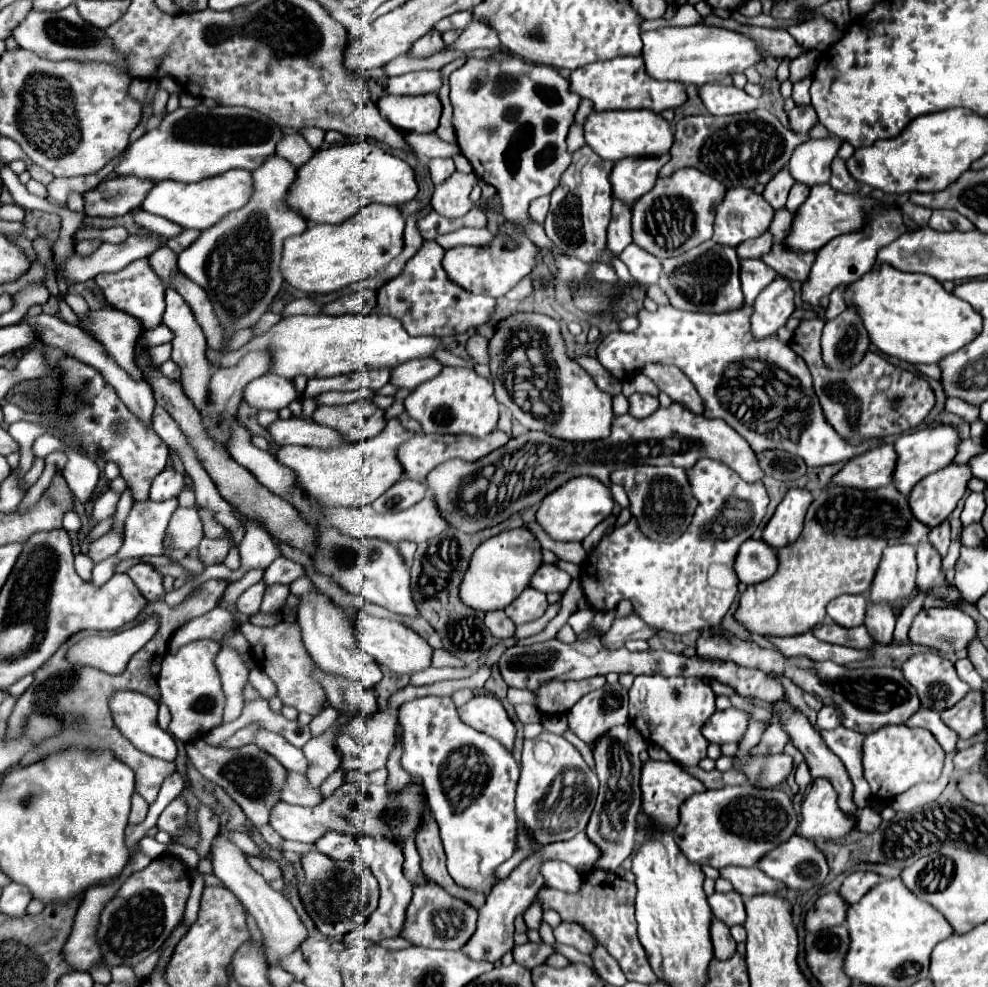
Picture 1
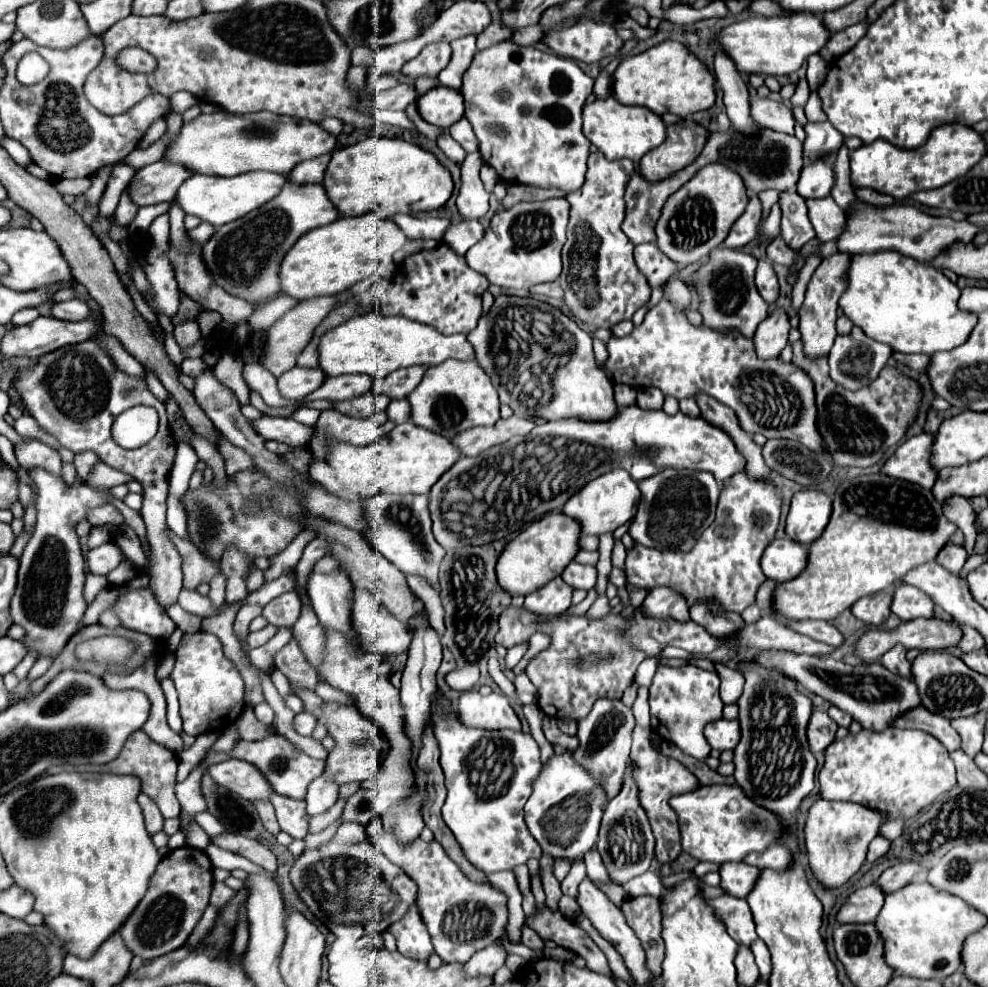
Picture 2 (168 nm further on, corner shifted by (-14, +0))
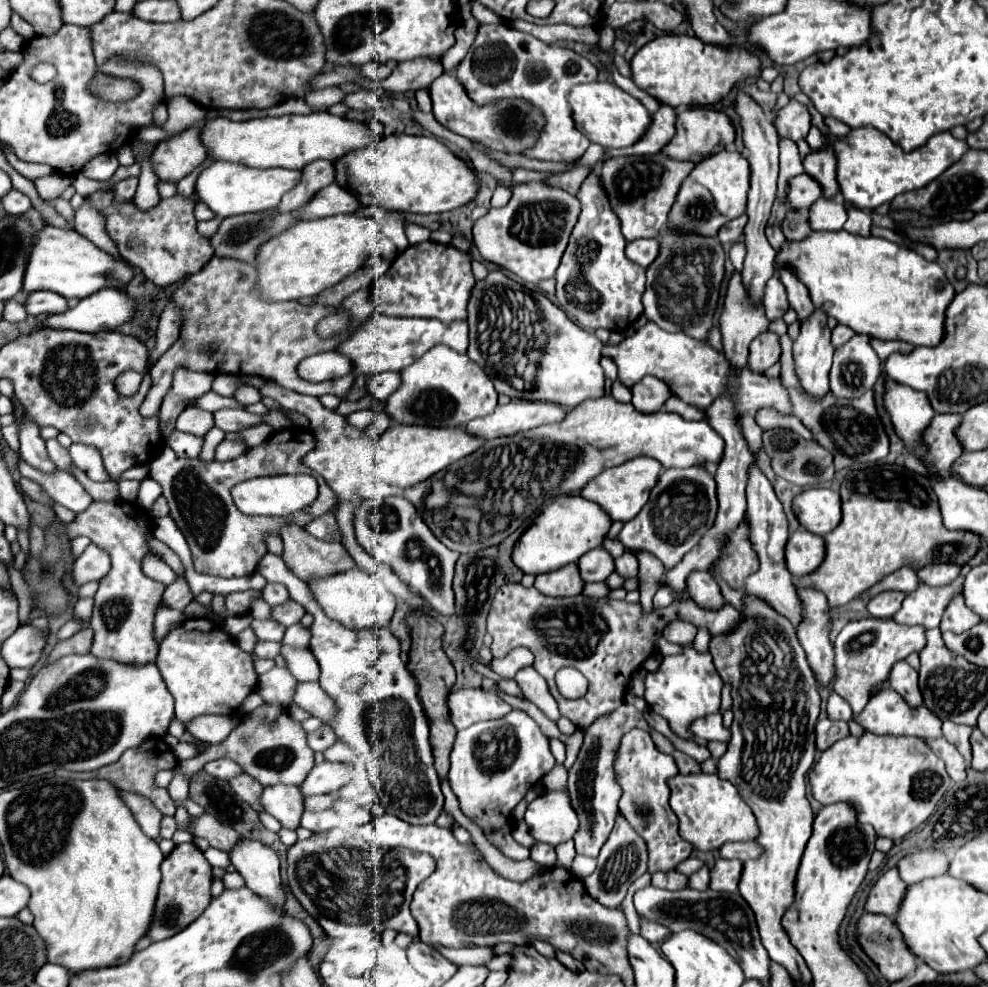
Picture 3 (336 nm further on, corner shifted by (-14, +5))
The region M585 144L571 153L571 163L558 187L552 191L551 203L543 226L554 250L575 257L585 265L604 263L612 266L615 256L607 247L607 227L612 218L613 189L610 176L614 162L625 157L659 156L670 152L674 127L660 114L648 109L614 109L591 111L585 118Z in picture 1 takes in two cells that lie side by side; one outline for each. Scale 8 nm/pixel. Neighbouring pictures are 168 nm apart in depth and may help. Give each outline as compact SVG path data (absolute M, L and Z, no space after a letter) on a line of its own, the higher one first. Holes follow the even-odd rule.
M614 109L591 111L585 118L584 140L592 152L607 161L624 160L625 157L659 156L670 152L674 127L660 114L648 109Z
M586 144L571 153L571 156L568 169L564 172L558 187L552 191L551 203L543 226L544 232L549 240L552 240L554 250L559 250L563 256L575 257L585 265L604 263L612 266L612 258L615 255L607 247L607 227L612 218L613 189L610 176L614 162L601 159Z

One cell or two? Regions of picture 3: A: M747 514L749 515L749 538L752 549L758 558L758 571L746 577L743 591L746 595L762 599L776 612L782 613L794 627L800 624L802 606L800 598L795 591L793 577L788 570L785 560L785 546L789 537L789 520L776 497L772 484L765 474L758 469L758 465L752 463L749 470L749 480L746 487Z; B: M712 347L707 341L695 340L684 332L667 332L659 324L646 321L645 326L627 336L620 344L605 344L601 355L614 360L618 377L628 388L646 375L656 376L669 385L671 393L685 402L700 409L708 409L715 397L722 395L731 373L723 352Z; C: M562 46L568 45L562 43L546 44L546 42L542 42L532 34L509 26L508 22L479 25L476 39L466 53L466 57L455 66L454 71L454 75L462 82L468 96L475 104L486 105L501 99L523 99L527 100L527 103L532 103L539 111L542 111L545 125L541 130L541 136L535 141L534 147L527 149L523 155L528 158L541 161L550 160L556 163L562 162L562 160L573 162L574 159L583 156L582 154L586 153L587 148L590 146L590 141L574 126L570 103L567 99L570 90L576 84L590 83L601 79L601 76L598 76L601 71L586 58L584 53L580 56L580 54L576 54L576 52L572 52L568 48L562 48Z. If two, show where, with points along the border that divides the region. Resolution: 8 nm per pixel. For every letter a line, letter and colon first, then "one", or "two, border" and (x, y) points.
A: one
B: one
C: one

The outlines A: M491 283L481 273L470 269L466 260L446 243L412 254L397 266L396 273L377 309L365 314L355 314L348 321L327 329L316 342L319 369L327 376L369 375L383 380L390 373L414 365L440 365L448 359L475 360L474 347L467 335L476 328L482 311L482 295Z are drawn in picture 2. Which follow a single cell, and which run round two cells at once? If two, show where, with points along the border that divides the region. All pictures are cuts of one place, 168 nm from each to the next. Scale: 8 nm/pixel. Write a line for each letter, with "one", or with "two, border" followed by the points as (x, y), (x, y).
A: two, border (376, 310), (381, 314), (405, 316), (432, 325), (445, 334), (463, 333), (466, 336)

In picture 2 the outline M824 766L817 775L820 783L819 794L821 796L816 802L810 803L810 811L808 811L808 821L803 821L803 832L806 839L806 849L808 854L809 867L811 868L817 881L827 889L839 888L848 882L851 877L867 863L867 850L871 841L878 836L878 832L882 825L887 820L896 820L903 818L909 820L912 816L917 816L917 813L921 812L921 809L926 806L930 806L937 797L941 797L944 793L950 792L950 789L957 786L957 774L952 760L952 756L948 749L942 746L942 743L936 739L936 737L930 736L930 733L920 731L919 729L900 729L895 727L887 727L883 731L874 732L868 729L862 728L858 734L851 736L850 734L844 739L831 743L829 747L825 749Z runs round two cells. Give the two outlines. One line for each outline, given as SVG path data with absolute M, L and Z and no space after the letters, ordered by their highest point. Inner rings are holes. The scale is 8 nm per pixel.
M887 727L874 732L862 728L858 734L850 734L844 739L831 743L825 749L824 766L817 775L820 783L819 794L826 800L848 800L879 812L887 813L887 820L903 818L909 820L917 816L921 809L930 806L937 797L950 792L957 786L957 774L948 749L936 737L919 729Z
M820 798L810 806L808 821L803 821L809 867L825 888L839 888L866 865L869 845L887 822L887 813L848 800Z

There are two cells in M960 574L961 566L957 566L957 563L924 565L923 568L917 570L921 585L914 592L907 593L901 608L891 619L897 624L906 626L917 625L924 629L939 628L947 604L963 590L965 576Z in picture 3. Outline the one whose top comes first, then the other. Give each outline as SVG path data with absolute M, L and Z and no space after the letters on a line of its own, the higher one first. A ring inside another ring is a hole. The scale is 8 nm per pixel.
M957 563L924 565L923 568L917 570L921 584L932 588L946 586L956 580L960 574L961 566L957 566Z
M959 575L950 584L938 588L921 584L914 592L907 593L901 608L891 619L906 626L939 628L944 609L954 596L961 593L964 580L965 576Z

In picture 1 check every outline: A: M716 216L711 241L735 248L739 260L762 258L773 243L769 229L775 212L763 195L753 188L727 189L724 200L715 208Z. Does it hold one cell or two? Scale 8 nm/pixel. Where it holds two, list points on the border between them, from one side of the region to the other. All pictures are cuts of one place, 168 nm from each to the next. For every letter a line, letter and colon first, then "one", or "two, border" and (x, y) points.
A: two, border (766, 229), (757, 236), (739, 242), (734, 247)

